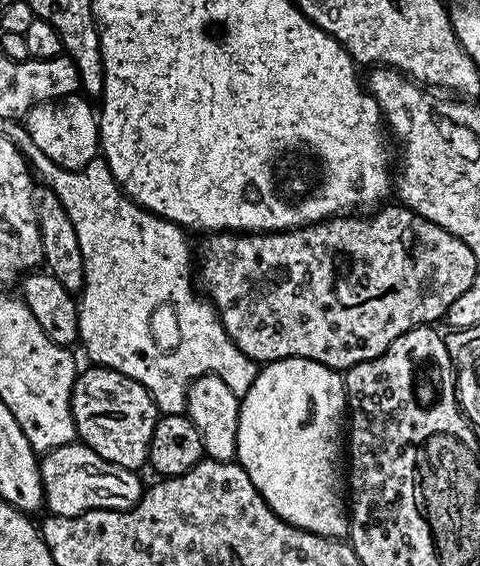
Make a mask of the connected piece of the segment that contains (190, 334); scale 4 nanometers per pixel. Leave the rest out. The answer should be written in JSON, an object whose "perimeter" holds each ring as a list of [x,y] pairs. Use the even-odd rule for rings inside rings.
{"perimeter":[[[101,156],[94,158],[84,168],[77,170],[76,178],[78,178],[78,198],[63,197],[62,207],[64,212],[68,212],[68,220],[72,220],[72,228],[76,228],[76,240],[80,240],[80,256],[84,256],[84,284],[76,301],[78,304],[78,342],[80,346],[86,349],[87,356],[91,358],[89,361],[93,365],[106,366],[110,370],[120,372],[124,376],[144,384],[144,388],[150,390],[150,395],[158,403],[158,409],[162,414],[186,414],[186,397],[190,391],[190,386],[197,378],[205,374],[220,376],[220,380],[224,380],[224,384],[228,384],[228,388],[232,388],[232,392],[238,399],[243,398],[248,392],[248,388],[252,388],[252,384],[256,380],[260,369],[259,363],[253,362],[248,356],[244,356],[244,352],[240,352],[240,348],[236,348],[236,344],[228,336],[224,324],[218,318],[218,311],[210,305],[209,301],[200,297],[199,291],[196,289],[195,279],[192,277],[192,258],[190,262],[190,242],[186,239],[188,237],[187,231],[183,227],[177,226],[175,222],[169,222],[166,218],[156,216],[152,212],[148,212],[143,206],[137,206],[116,184],[105,158]],[[161,312],[168,312],[174,324],[176,342],[172,346],[157,340],[155,337],[154,318],[158,317]]]}

